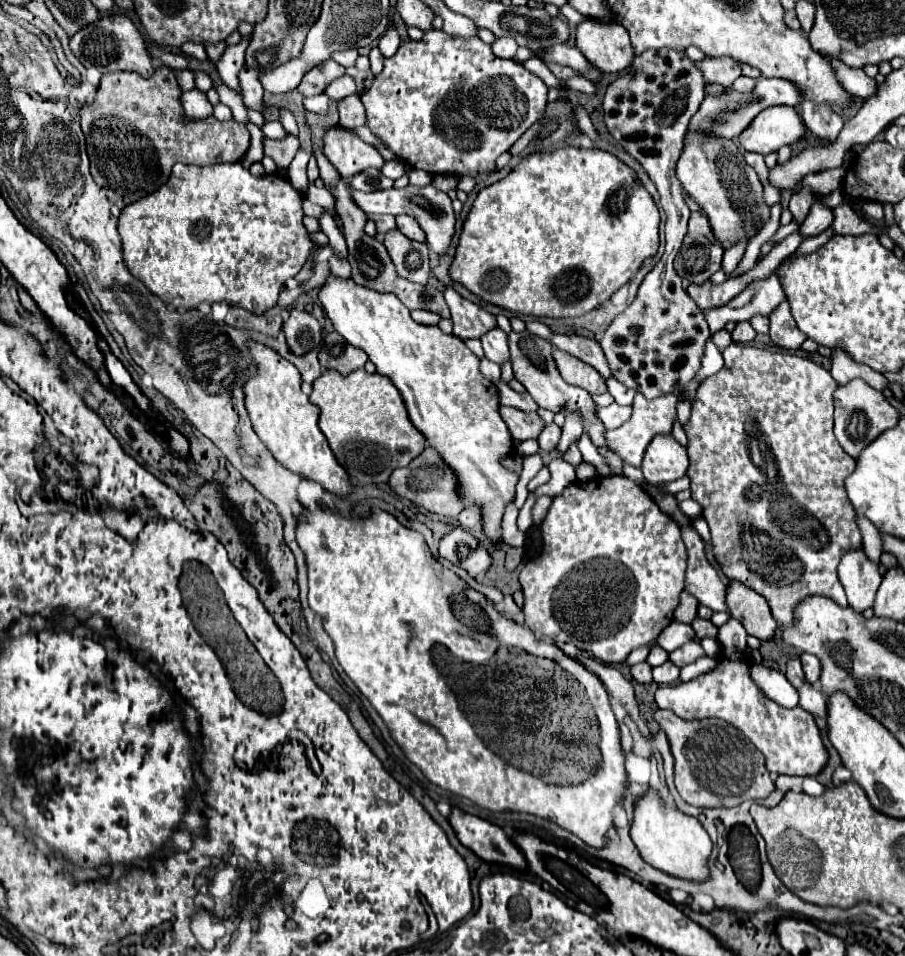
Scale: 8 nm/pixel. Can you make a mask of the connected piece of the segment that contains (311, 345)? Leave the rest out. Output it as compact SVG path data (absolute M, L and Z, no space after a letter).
M291 309L289 319L283 323L283 333L293 355L305 355L321 343L321 327L307 311Z

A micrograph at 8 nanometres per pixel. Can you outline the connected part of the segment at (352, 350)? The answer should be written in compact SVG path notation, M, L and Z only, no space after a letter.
M337 331L329 333L323 339L323 347L319 351L319 363L325 369L335 369L341 375L349 375L351 371L361 369L365 361L367 361L365 351L349 345Z

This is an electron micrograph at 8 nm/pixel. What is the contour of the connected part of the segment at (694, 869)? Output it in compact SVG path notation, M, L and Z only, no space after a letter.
M649 789L635 807L633 827L631 827L631 839L637 845L643 861L647 861L651 867L679 879L687 881L705 881L711 875L709 869L709 855L713 849L713 843L707 835L707 831L701 827L701 823L685 815L677 809L669 809L653 789Z

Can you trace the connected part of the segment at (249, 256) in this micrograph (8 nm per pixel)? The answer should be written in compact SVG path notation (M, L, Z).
M175 163L173 165L173 171L171 171L171 177L169 181L157 189L155 193L135 201L133 205L125 207L119 215L119 235L121 235L121 247L123 247L123 259L125 259L125 265L129 267L131 275L135 279L139 279L141 283L145 283L145 287L155 293L163 303L175 307L175 309L197 309L203 301L207 303L227 303L231 307L241 307L241 309L247 309L255 315L261 315L265 313L267 309L275 307L277 305L277 297L279 297L279 291L283 289L285 281L295 277L305 259L309 257L311 253L311 239L309 239L309 233L303 225L303 193L297 191L285 177L277 175L277 173L271 173L271 175L263 175L263 177L253 177L241 163L221 163L221 165L207 165L207 167L199 167L199 165L183 165L183 163Z

